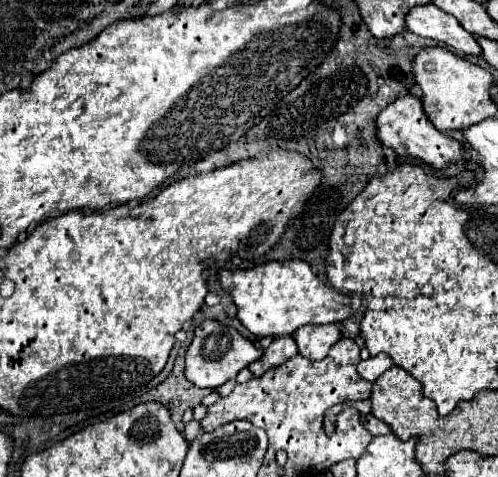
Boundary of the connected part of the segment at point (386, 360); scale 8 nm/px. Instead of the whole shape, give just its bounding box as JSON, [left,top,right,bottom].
[358,355,392,381]

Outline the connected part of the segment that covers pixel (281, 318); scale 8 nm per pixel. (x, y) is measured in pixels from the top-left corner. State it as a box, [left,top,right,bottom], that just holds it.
[218,261,354,337]

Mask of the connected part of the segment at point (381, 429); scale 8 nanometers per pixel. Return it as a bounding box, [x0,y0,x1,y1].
[362,415,392,435]

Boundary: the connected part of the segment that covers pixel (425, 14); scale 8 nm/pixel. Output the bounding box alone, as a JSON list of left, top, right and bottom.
[406,5,482,57]

